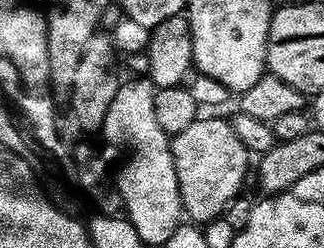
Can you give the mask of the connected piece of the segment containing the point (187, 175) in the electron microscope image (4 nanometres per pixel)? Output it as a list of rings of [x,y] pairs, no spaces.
[[[226,117],[196,118],[189,128],[174,134],[171,151],[184,215],[195,224],[206,224],[220,217],[233,199],[241,194],[249,159],[249,151],[241,140],[237,140],[237,132],[233,132],[230,121]]]

